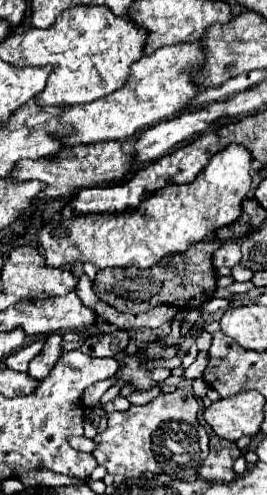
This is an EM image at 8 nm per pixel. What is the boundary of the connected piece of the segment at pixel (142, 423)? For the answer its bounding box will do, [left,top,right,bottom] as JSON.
[94,389,208,479]

